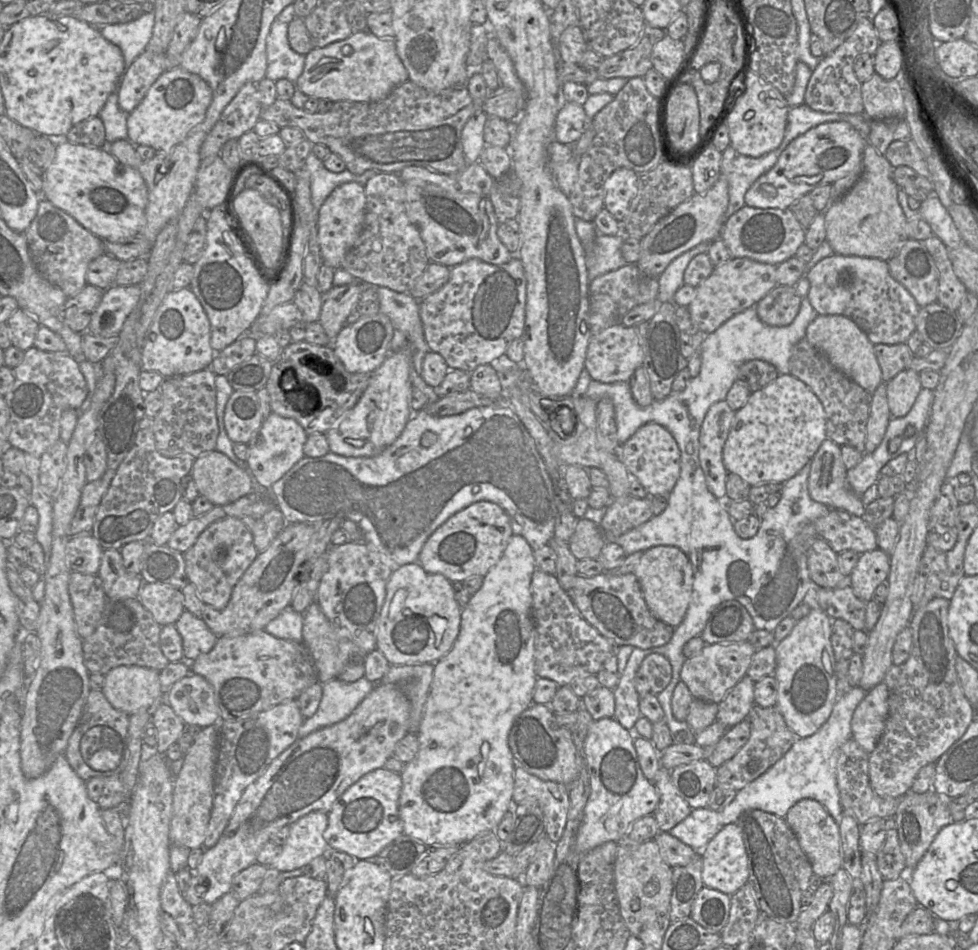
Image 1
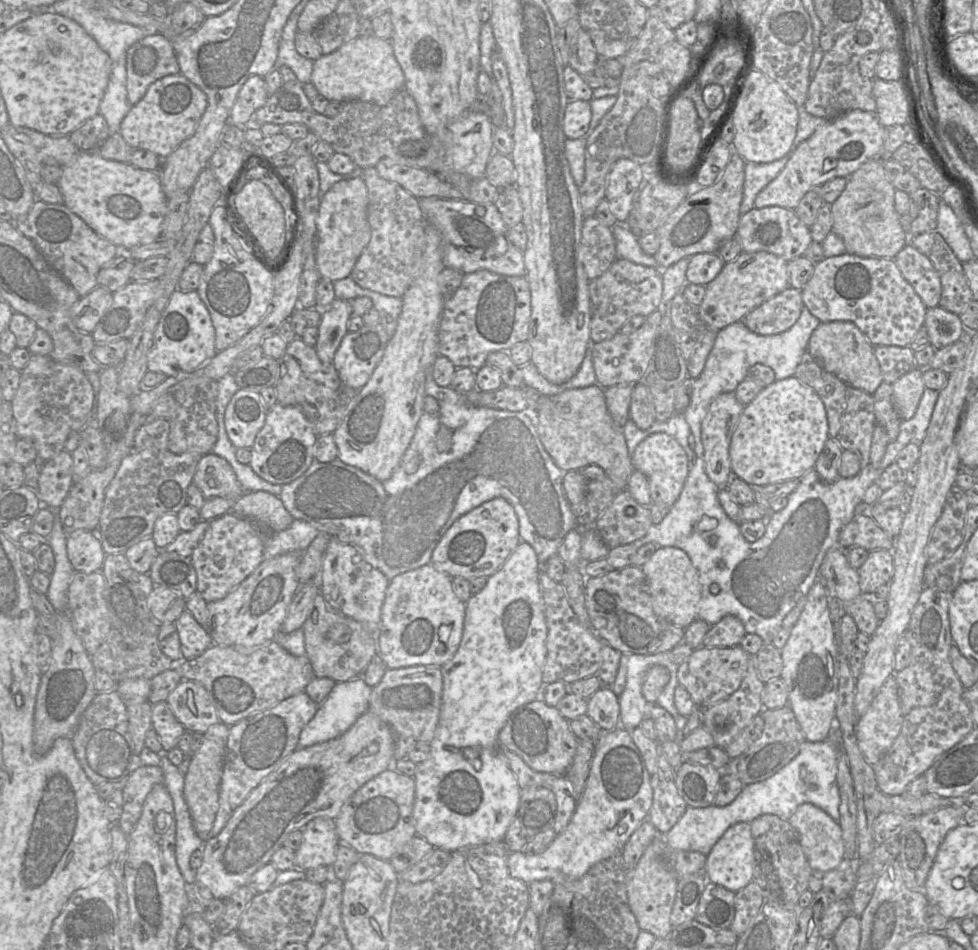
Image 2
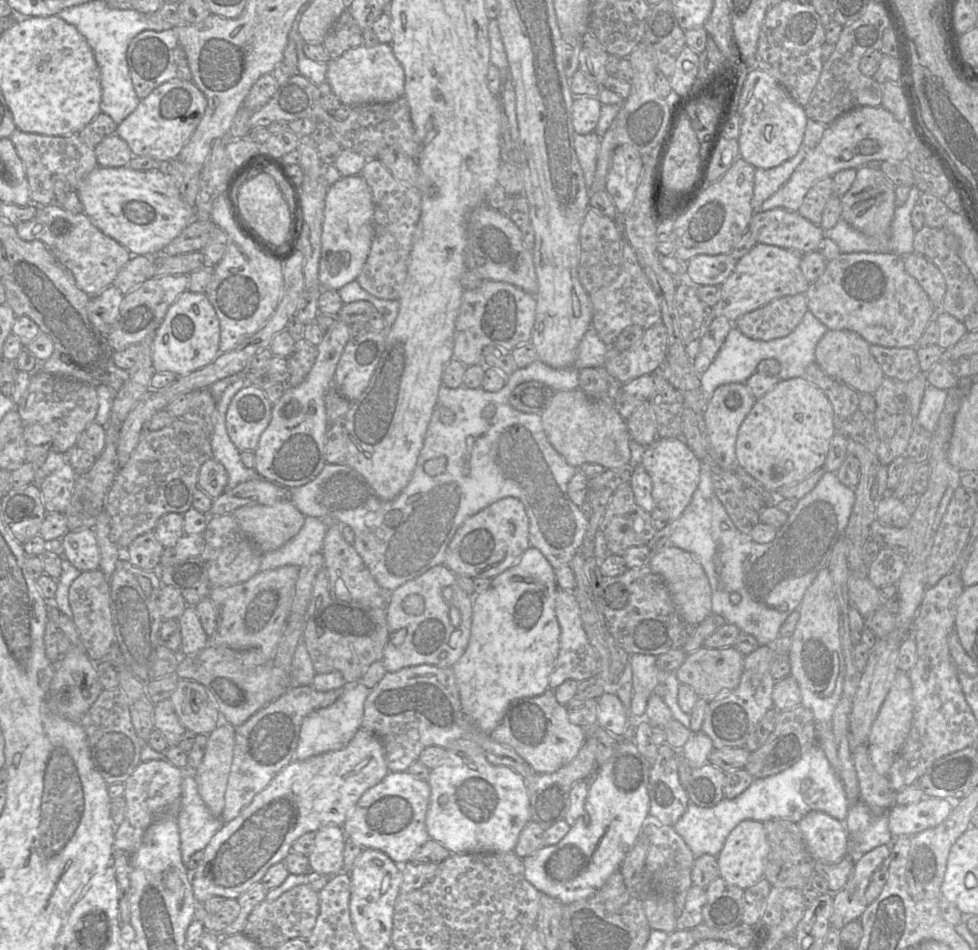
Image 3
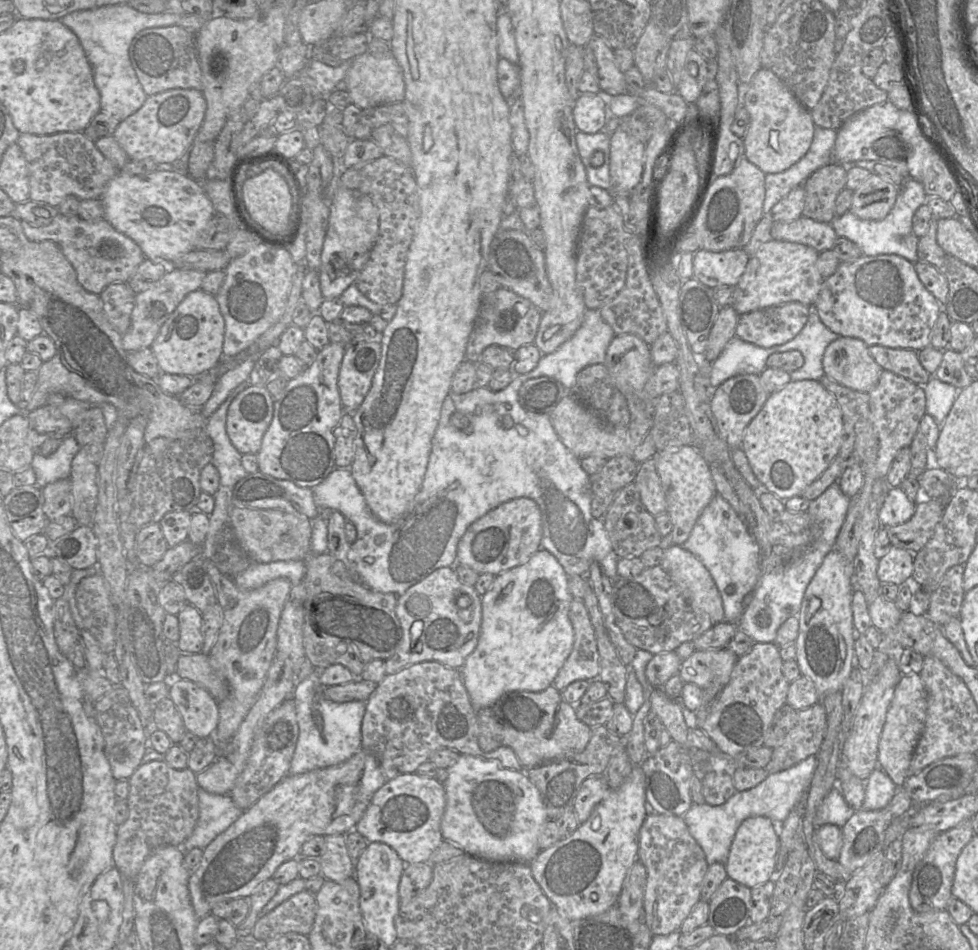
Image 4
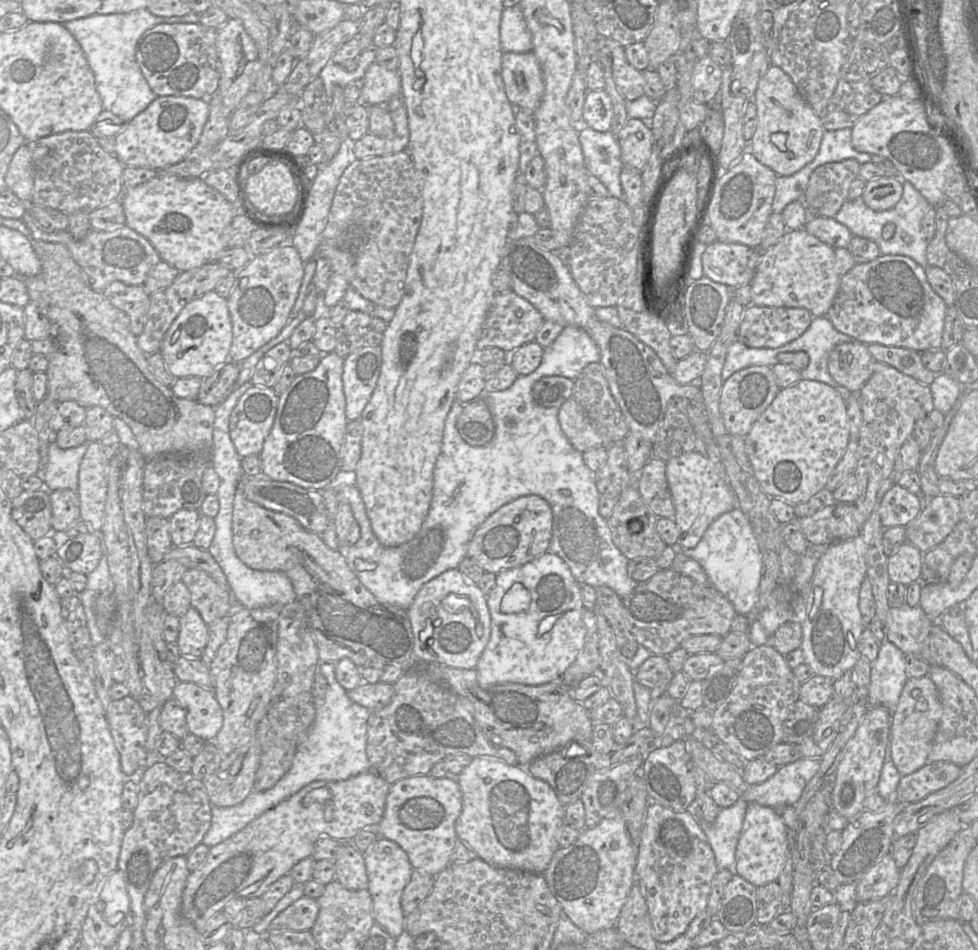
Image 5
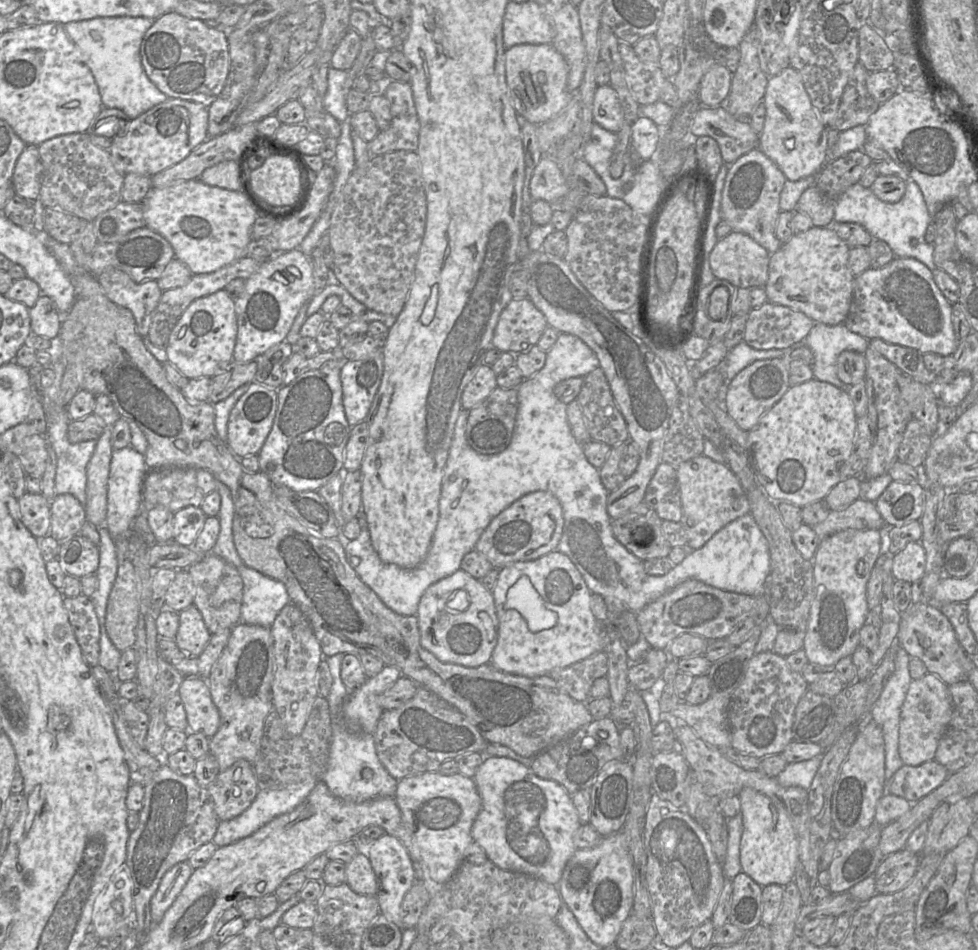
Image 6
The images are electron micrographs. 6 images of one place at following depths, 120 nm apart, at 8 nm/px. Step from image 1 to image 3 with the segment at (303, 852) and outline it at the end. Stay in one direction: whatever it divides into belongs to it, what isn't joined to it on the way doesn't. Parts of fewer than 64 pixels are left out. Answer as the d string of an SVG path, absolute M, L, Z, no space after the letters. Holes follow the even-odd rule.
M327 825L316 831L313 849L308 854L310 869L330 876L342 872L345 839L342 826Z

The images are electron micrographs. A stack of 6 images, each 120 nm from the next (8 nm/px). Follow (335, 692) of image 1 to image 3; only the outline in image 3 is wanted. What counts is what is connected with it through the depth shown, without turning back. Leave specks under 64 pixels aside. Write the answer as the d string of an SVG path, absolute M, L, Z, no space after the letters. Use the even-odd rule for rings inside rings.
M362 682L348 683L341 689L340 696L330 706L317 709L307 715L301 725L295 760L305 760L311 756L344 748L362 727L364 703L371 689Z

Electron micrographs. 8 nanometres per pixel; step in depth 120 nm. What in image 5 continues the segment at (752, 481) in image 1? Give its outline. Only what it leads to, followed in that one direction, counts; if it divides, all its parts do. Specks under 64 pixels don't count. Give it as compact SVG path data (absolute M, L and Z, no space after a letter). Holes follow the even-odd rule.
M801 379L779 390L772 403L753 423L744 440L751 472L761 489L769 497L782 499L793 506L806 502L813 496L825 494L828 479L850 441L846 402L833 387L820 381Z

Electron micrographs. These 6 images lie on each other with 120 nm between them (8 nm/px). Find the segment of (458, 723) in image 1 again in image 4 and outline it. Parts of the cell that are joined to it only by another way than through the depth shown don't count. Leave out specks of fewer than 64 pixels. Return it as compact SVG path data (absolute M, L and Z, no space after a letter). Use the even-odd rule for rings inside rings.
M540 548L526 563L496 575L488 591L481 596L482 622L478 643L460 670L476 710L492 706L507 692L540 692L552 685L574 643L574 629L569 618L574 598L568 588L568 578L557 558ZM460 754L458 761L451 767L447 768L448 776L443 782L446 793L446 806L441 819L441 833L443 839L450 841L460 847L466 854L494 862L521 862L529 864L541 851L538 845L538 838L542 827L547 822L548 816L544 808L538 788L530 781L526 772L516 771L505 768L497 759L485 759L469 754Z

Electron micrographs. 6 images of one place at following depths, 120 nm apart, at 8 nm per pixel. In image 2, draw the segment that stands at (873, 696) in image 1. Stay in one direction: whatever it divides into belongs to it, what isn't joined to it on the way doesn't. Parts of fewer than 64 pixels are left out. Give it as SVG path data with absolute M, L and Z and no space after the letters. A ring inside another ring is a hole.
M891 675L856 726L858 747L869 765L875 765L889 750L902 724L898 685L895 675Z

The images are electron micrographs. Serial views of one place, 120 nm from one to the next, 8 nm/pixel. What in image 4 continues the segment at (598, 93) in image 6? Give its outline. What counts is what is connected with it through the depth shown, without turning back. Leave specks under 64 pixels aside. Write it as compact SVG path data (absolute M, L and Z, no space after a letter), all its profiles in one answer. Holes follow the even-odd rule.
M583 93L575 100L573 108L577 129L584 133L597 133L607 121L608 109L598 93Z

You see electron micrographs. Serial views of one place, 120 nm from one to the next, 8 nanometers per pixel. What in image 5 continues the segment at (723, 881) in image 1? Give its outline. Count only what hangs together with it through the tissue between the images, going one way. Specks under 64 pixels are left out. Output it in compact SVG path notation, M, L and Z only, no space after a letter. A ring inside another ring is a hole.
M755 802L749 803L735 852L736 874L757 888L776 881L787 859L788 850L788 831L780 811Z

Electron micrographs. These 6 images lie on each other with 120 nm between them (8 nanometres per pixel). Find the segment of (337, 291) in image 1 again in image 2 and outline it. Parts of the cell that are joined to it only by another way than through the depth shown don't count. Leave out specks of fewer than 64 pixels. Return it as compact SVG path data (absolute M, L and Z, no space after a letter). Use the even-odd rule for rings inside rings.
M335 298L330 306L321 311L315 349L321 362L332 363L336 350L348 333L347 324L352 310L349 301Z

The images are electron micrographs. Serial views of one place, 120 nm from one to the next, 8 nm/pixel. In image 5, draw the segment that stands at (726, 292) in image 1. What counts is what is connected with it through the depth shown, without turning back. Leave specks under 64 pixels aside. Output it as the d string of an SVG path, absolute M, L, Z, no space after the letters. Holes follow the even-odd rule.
M804 228L787 230L775 245L760 255L750 282L752 304L805 308L813 317L826 316L838 292L841 279L834 270L834 249Z

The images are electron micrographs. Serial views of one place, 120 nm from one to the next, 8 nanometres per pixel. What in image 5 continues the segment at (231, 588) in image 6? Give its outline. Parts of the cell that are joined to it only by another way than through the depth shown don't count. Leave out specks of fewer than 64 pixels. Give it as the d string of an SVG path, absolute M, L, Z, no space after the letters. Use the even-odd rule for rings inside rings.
M190 568L181 581L191 594L194 607L208 625L229 615L231 592L218 585L209 574L197 568Z

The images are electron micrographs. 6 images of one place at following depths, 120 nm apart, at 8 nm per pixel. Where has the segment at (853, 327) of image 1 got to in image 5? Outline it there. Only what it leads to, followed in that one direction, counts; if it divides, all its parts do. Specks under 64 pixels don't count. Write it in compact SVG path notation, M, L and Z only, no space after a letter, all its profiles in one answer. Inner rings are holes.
M860 341L837 345L828 358L831 377L851 393L859 393L870 379L876 361L866 344Z

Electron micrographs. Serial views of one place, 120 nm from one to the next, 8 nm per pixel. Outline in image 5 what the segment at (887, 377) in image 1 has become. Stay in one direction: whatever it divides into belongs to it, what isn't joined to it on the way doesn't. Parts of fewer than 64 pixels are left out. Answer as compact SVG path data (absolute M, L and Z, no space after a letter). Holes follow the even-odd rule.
M878 343L867 344L867 347L875 361L892 366L925 385L930 385L935 379L936 375L923 365L921 353L915 350Z

